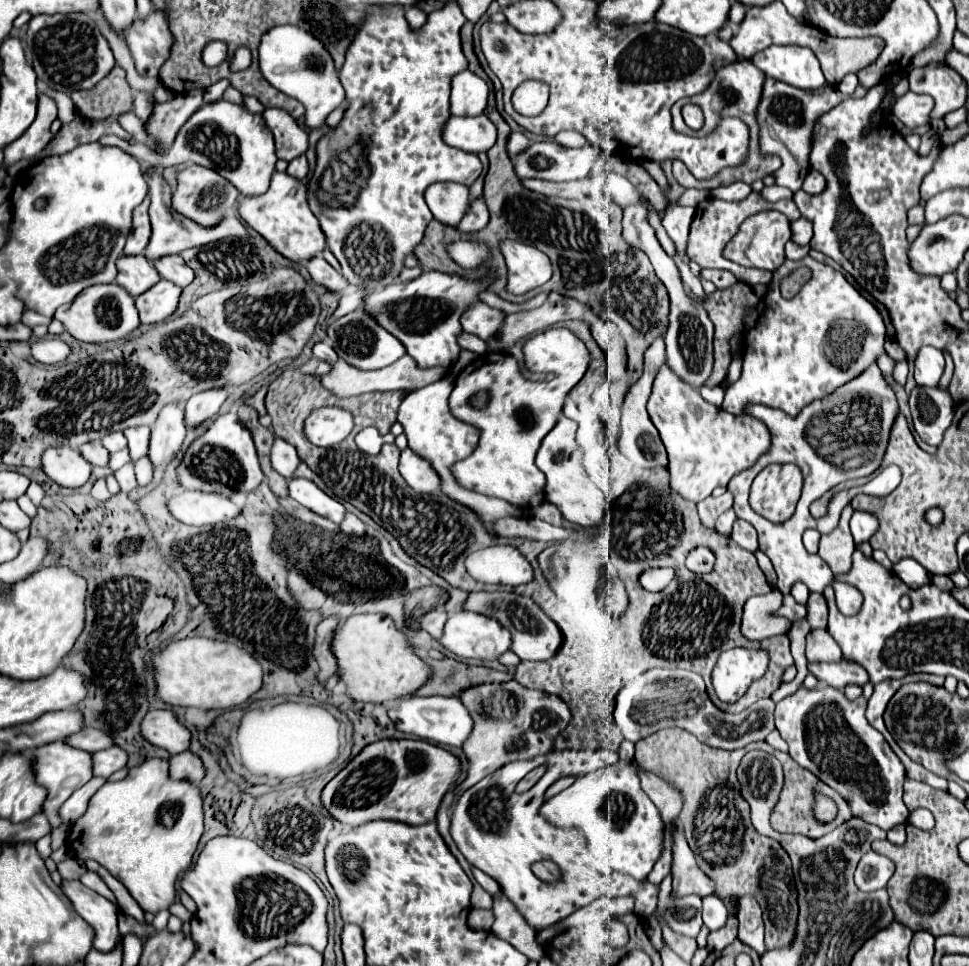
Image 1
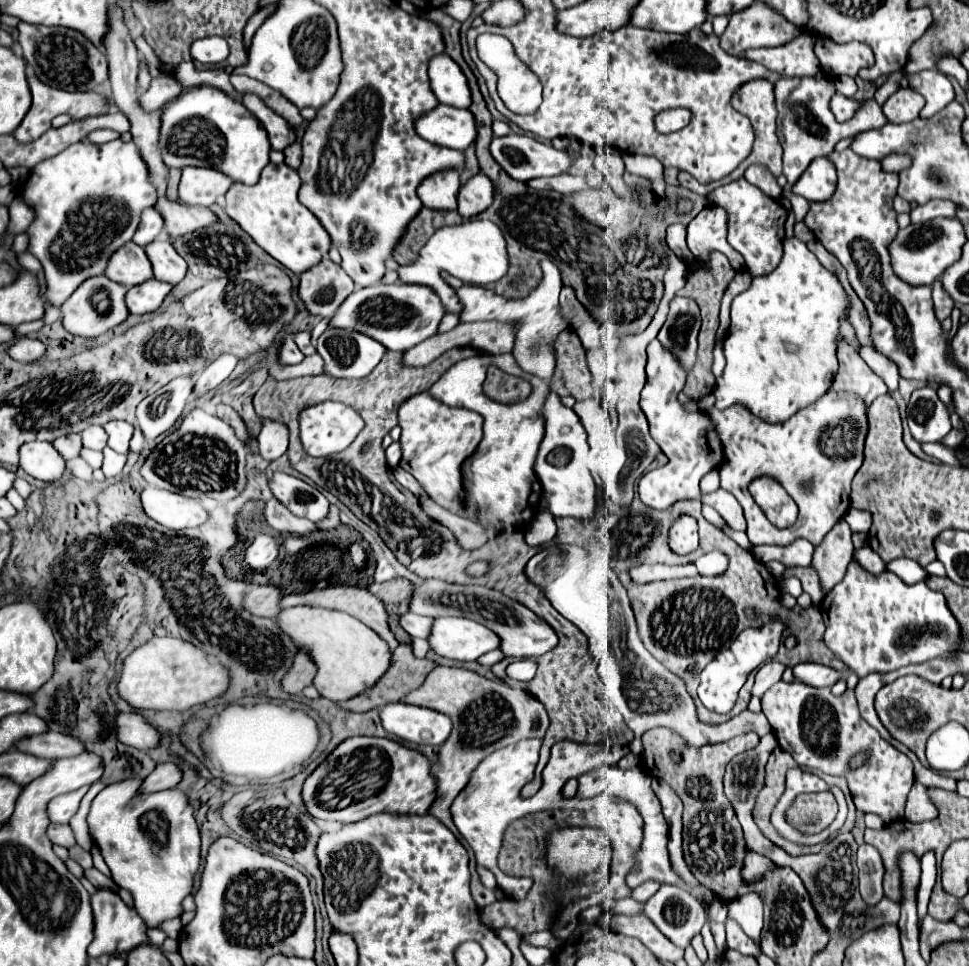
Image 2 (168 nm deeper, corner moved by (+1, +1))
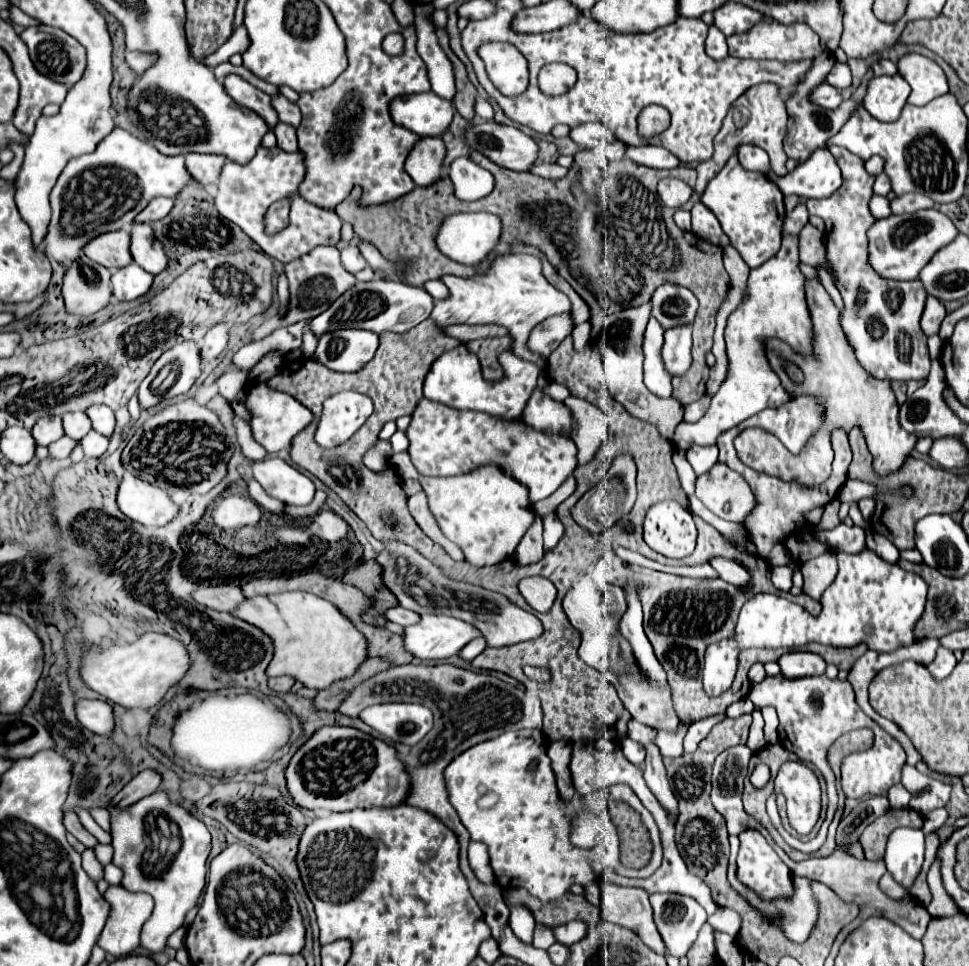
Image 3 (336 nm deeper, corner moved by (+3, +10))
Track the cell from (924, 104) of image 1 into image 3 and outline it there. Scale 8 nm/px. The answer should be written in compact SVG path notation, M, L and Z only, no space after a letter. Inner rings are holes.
M899 74L879 76L869 82L863 106L873 118L881 122L893 122L901 116L901 108L905 108L909 92L909 84Z

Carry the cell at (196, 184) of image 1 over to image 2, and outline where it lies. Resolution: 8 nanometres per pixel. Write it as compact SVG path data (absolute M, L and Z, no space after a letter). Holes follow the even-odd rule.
M185 167L179 183L179 199L185 205L209 207L231 187L231 179L217 169Z

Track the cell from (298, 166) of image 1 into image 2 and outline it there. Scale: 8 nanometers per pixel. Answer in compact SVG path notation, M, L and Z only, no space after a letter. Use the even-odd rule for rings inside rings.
M299 141L291 143L283 153L285 153L285 163L287 163L289 167L297 169L297 167L301 165L301 143L299 143Z

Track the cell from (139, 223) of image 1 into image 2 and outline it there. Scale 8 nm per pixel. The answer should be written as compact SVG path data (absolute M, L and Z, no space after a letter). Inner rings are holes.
M145 209L141 223L133 235L133 241L141 247L145 247L147 243L151 243L159 233L163 231L163 217L157 209Z

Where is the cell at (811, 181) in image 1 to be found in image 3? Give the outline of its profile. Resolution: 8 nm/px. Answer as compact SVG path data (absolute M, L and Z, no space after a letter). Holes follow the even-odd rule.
M817 148L787 176L776 176L773 171L767 176L781 188L783 196L829 198L841 186L841 170L829 148Z

